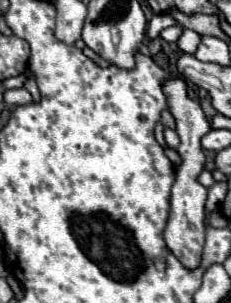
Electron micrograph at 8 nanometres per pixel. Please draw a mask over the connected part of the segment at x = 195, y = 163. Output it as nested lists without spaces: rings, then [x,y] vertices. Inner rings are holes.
[[[165,80],[163,90],[169,100],[169,110],[177,120],[177,134],[181,144],[177,148],[181,156],[181,164],[175,168],[175,182],[171,188],[171,214],[165,228],[167,248],[187,266],[195,268],[201,262],[201,252],[205,244],[205,200],[207,188],[197,182],[197,176],[205,170],[205,154],[201,148],[201,138],[211,130],[201,106],[195,100],[189,100],[187,86],[183,80]]]

